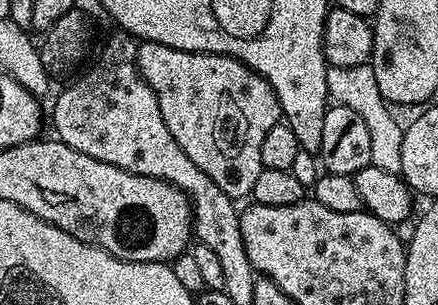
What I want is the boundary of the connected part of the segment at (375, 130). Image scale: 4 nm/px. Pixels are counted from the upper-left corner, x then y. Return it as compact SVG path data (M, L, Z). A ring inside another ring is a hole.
M370 63L349 67L333 67L328 65L326 70L326 90L332 103L347 106L349 110L356 111L356 113L364 119L365 126L368 127L369 131L371 164L377 166L378 169L399 174L401 168L401 142L404 141L404 127L402 123L399 124L389 112L391 111L390 107L381 94L381 90L378 89L377 76L373 72Z

